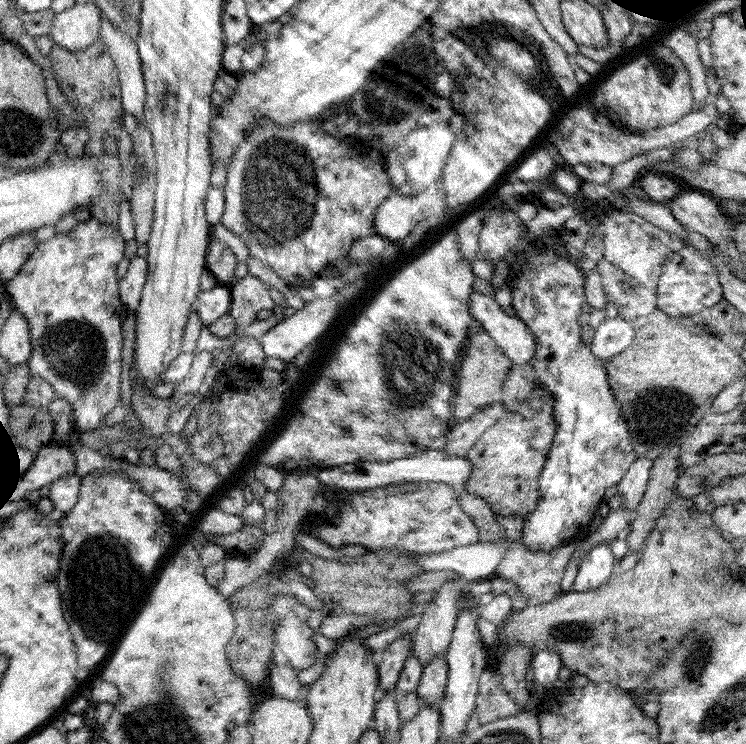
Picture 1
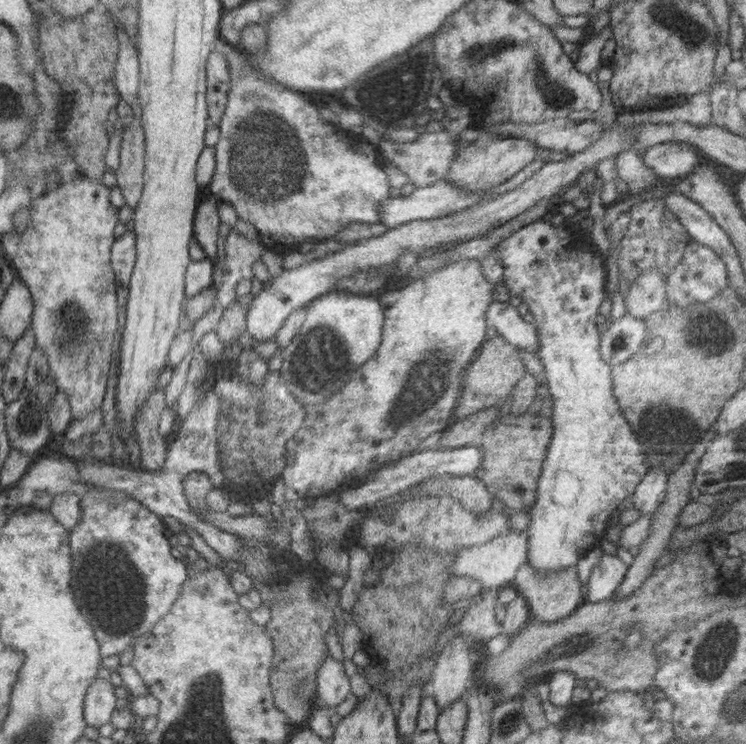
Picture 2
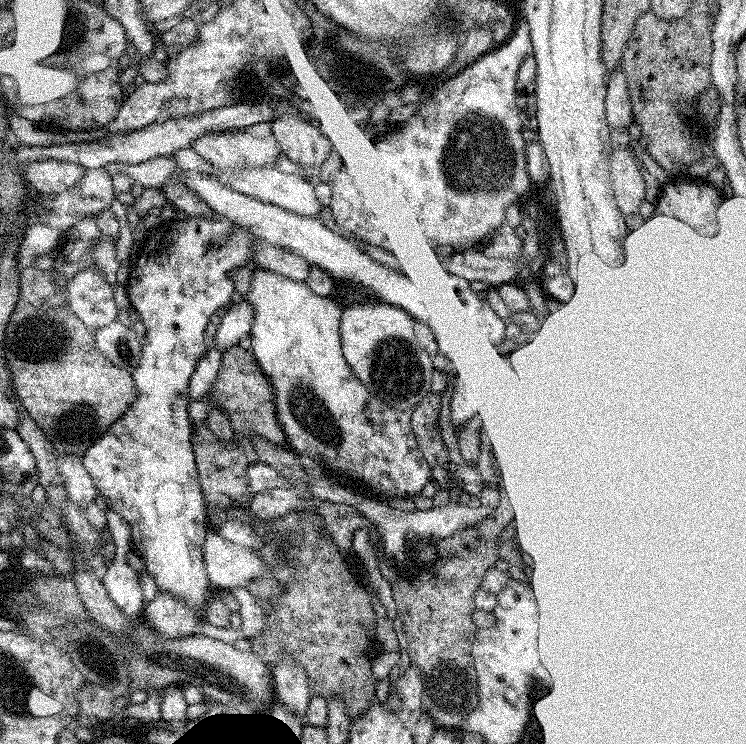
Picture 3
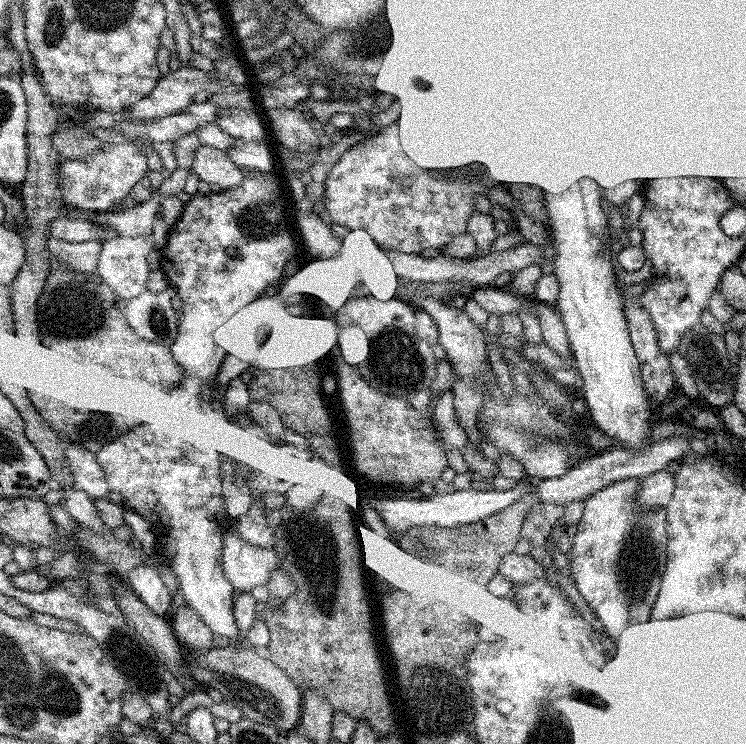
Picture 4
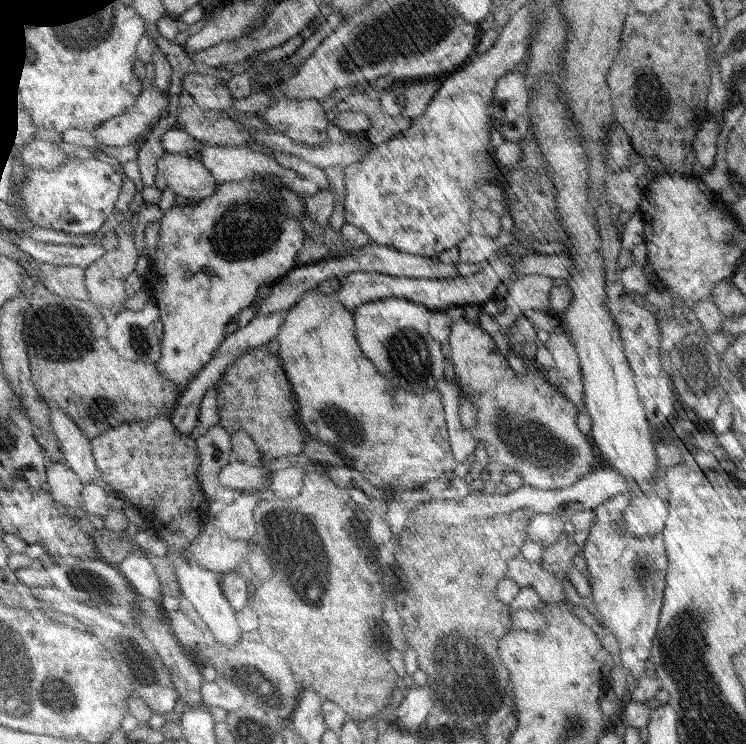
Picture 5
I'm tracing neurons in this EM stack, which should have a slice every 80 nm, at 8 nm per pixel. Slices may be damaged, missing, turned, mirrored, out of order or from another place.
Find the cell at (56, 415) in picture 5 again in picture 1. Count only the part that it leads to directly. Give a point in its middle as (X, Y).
(632, 485)

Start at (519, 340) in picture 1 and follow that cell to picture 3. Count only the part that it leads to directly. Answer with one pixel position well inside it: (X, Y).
(237, 322)

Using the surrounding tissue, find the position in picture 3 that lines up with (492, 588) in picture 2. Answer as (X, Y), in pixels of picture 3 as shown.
(244, 594)

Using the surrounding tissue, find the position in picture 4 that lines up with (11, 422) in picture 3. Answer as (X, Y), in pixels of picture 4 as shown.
(20, 430)

